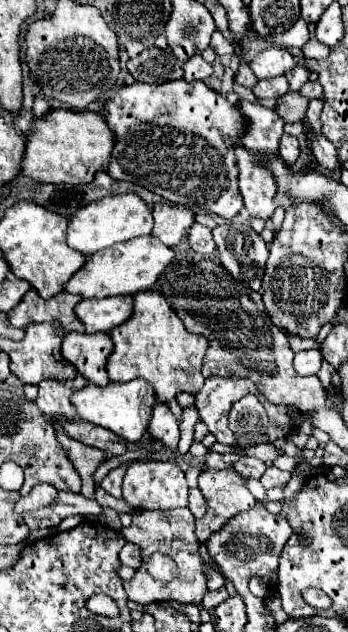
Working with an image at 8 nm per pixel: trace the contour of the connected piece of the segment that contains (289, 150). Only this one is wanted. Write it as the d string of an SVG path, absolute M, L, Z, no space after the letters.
M284 133L282 137L280 137L280 157L288 163L288 165L294 165L296 163L296 159L298 159L298 153L300 153L300 147L298 147L298 139L296 137L292 137L292 135L288 135L288 133Z

